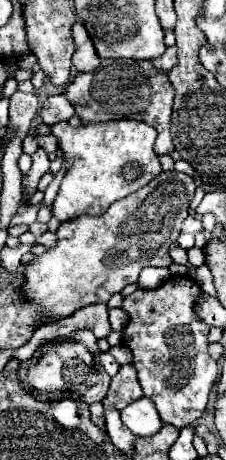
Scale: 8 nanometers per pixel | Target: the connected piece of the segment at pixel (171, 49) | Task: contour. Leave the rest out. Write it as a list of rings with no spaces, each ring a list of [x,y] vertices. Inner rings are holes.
[[[168,46],[162,56],[158,56],[156,60],[152,60],[152,64],[154,64],[158,70],[168,72],[172,66],[176,66],[176,46]]]

